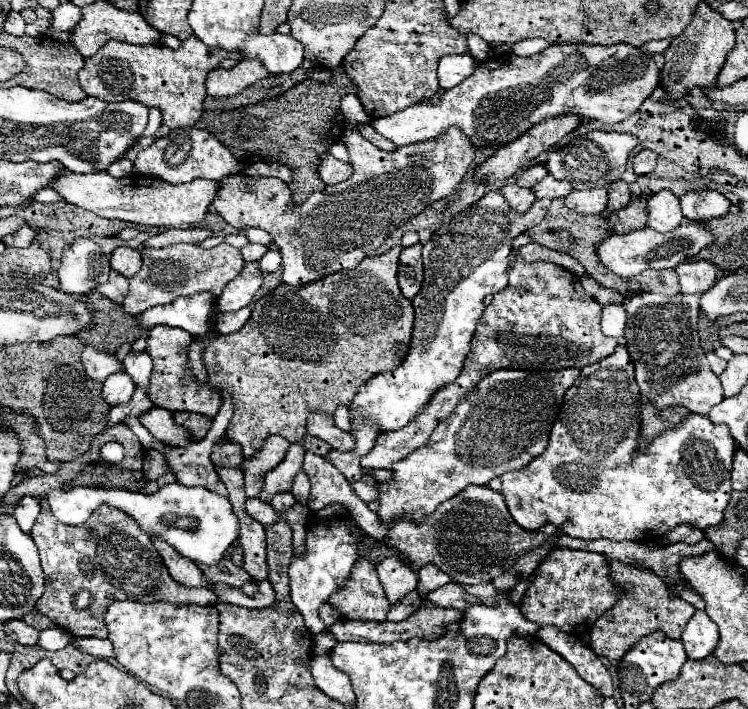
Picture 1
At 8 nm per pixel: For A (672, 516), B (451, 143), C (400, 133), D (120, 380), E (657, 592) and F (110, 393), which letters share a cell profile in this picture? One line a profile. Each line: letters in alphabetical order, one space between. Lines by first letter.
A
B
C
D F
E

